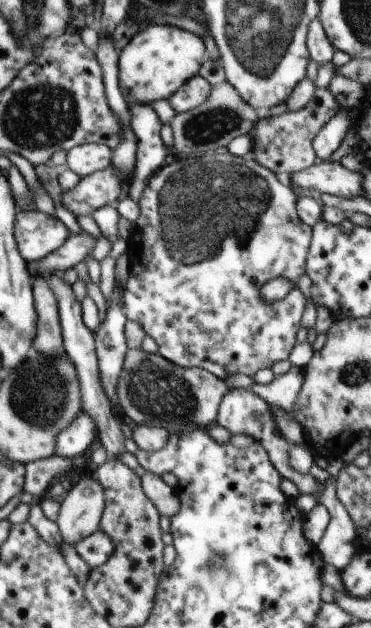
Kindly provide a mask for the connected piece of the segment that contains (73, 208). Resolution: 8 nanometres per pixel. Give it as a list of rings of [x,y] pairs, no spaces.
[[[110,165],[106,170],[94,172],[94,174],[90,174],[90,176],[81,178],[80,182],[78,182],[74,188],[70,188],[68,192],[66,191],[62,194],[62,204],[64,204],[64,208],[72,212],[75,217],[86,217],[103,206],[113,205],[117,202],[119,198],[122,197],[122,184],[124,184],[124,180],[126,180],[126,178],[124,178],[114,166]]]

